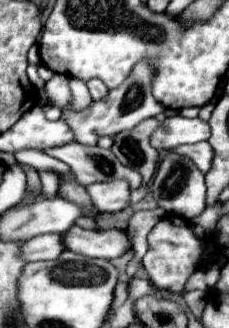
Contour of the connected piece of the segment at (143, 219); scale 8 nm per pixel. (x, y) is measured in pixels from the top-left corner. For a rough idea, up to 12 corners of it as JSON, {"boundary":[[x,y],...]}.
{"boundary":[[161,208],[135,212],[129,238],[135,258],[127,266],[129,278],[147,252],[147,234],[165,212]]}

